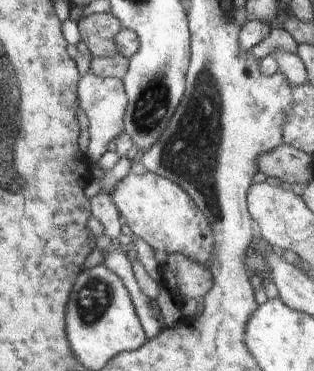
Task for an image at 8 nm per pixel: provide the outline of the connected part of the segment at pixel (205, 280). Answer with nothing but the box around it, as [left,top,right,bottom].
[161,253,213,307]

